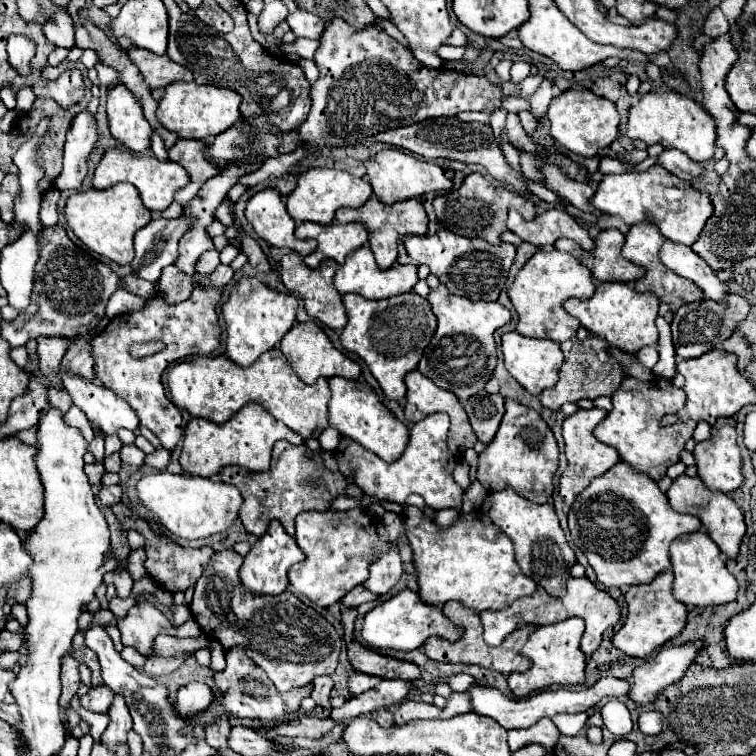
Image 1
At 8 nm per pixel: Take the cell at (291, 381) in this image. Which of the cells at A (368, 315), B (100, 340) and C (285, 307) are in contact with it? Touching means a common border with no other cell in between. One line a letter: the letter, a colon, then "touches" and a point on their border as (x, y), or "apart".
A: apart
B: touches (192, 356)
C: touches (251, 363)

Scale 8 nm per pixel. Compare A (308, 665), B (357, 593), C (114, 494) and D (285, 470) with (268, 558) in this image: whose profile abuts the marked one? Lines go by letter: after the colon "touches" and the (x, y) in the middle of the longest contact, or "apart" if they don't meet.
A: touches (254, 592)
B: apart
C: apart
D: touches (282, 527)

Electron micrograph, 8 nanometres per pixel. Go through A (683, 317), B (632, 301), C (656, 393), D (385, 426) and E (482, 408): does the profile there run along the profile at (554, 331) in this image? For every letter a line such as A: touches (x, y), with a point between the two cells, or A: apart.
A: apart
B: touches (579, 298)
C: apart
D: apart
E: apart

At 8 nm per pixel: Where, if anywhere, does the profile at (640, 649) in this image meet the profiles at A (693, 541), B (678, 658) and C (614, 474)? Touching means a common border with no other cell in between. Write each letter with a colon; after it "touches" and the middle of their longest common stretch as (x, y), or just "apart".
A: touches (672, 592)
B: touches (655, 651)
C: touches (649, 581)

